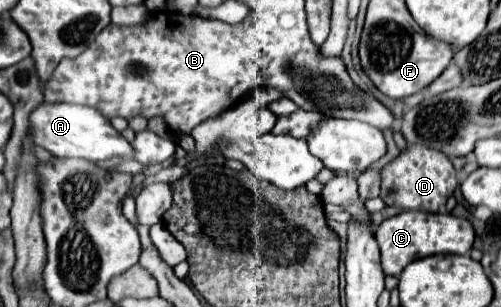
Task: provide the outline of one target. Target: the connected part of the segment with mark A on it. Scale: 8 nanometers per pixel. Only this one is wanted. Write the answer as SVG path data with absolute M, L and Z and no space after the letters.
M38 105L30 115L32 139L36 145L48 149L54 157L78 157L88 161L106 161L106 159L134 159L134 147L110 125L110 121L92 107L80 105Z

